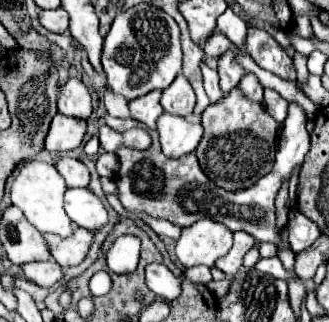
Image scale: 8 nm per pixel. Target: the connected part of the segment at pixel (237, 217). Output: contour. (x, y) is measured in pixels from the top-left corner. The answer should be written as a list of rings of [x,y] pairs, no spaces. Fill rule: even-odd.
[[[290,102],[288,106],[288,116],[280,130],[274,170],[260,178],[254,186],[238,192],[228,192],[224,188],[218,188],[212,180],[208,180],[194,154],[176,160],[164,156],[160,150],[158,132],[148,130],[148,134],[152,136],[152,146],[148,150],[120,148],[116,152],[120,162],[116,184],[120,190],[120,202],[128,212],[146,212],[154,218],[166,218],[176,226],[190,226],[196,220],[210,218],[222,222],[232,232],[244,230],[252,234],[258,242],[272,242],[280,246],[280,234],[276,234],[274,198],[282,182],[290,178],[292,170],[304,162],[304,156],[310,150],[310,136],[306,132],[306,112],[300,104]]]

